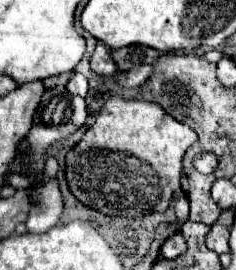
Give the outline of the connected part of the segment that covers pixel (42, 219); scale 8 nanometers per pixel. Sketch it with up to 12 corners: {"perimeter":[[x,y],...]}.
{"perimeter":[[56,180],[36,190],[26,228],[32,234],[46,232],[62,214],[62,194]]}

